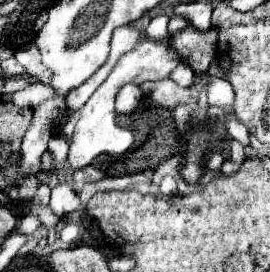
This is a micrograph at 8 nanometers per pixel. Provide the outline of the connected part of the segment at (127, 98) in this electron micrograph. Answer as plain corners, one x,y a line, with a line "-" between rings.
127,84
119,90
117,94
117,112
119,114
131,114
139,106
143,97
140,86

